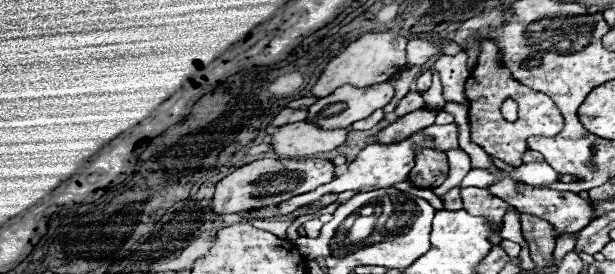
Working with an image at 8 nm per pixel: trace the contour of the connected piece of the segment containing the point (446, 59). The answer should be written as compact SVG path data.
M465 52L457 56L443 56L435 60L435 70L439 72L441 84L443 84L443 96L447 102L457 102L467 108L467 96L463 92L465 80L467 80L467 66L465 66Z

